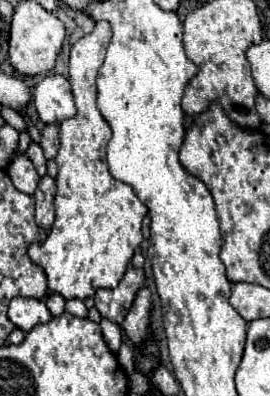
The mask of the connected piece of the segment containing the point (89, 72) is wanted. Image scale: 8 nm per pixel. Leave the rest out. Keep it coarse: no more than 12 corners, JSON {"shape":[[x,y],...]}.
{"shape":[[110,26],[72,46],[56,222],[28,248],[48,294],[118,286],[148,212],[110,176],[96,106]]}

